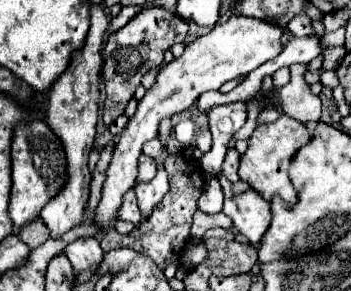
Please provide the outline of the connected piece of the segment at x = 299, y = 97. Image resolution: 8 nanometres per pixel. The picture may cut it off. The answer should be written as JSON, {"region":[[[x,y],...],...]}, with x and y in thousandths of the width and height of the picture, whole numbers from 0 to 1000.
{"region":[[[835,220],[823,230],[826,282],[798,306],[769,316],[738,313],[729,340],[752,364],[801,364],[809,388],[855,423],[906,423],[912,416],[912,333],[889,326],[880,292],[866,275],[875,220]]]}

